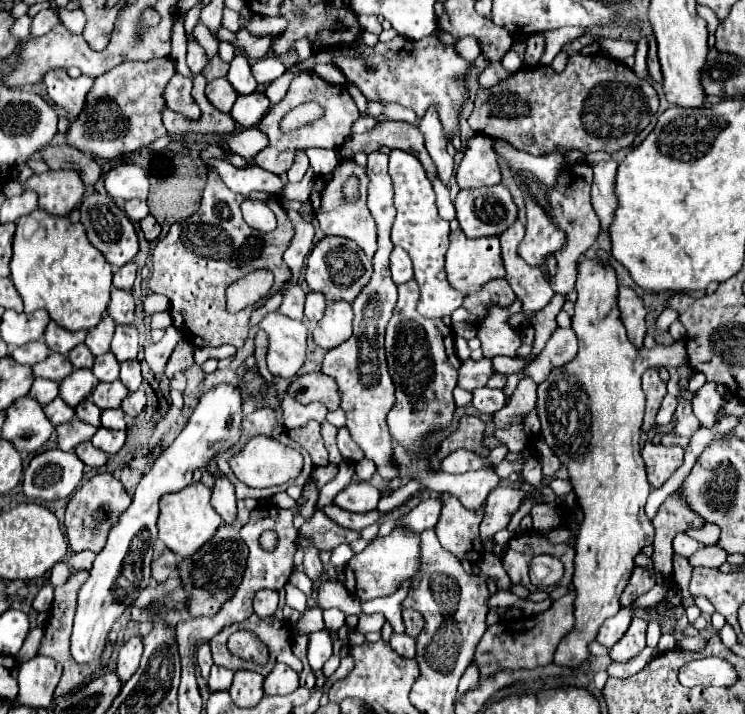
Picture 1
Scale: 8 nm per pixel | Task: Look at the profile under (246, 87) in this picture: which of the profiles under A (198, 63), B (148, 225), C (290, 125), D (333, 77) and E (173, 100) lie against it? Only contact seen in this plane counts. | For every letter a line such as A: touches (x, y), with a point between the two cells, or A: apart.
A: apart
B: apart
C: apart
D: apart
E: apart

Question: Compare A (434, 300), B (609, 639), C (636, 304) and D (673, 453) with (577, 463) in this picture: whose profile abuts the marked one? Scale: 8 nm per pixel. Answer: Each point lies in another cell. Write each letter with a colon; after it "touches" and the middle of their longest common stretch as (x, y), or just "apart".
A: apart
B: touches (604, 621)
C: touches (622, 322)
D: touches (645, 469)

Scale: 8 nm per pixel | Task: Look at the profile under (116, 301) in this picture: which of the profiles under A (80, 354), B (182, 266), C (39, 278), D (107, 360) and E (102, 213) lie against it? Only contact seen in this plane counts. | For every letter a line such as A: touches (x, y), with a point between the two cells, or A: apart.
A: apart
B: apart
C: touches (109, 298)
D: apart
E: apart

